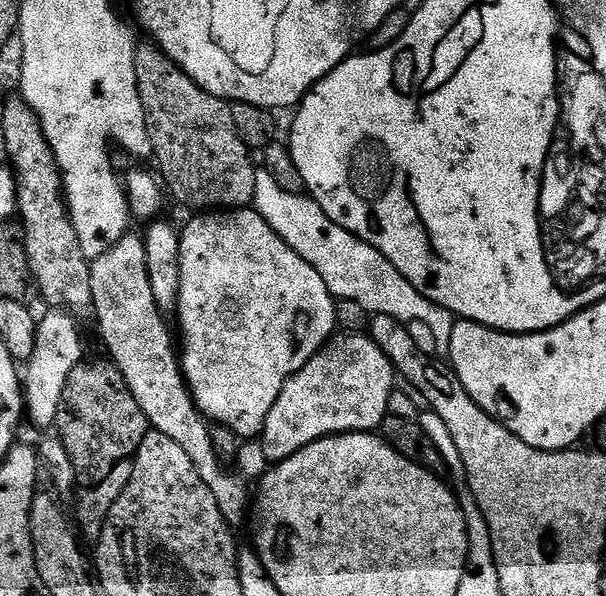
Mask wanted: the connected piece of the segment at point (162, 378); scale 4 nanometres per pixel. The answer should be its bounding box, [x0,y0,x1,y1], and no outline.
[90,233,250,527]

